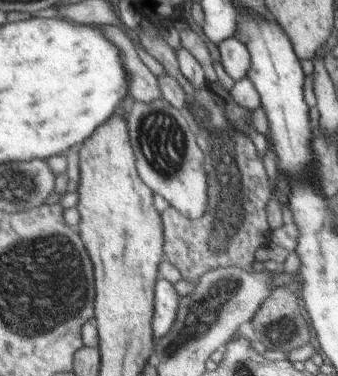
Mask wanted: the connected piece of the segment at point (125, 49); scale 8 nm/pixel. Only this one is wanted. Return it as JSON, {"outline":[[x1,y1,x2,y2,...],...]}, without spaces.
{"outline":[[102,25,104,36,119,50,119,61,125,70,127,92,134,100,150,102,162,99,157,78,140,61,128,35,116,25]]}

